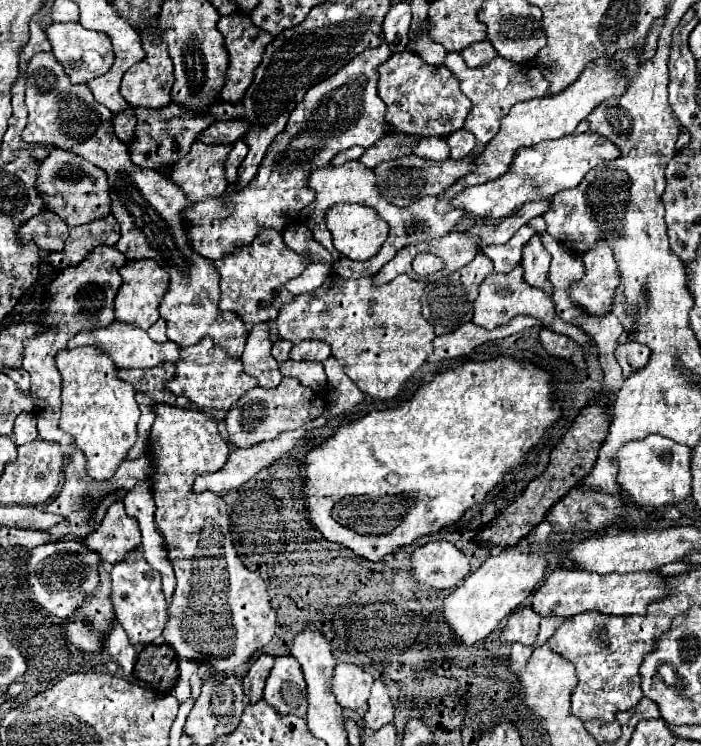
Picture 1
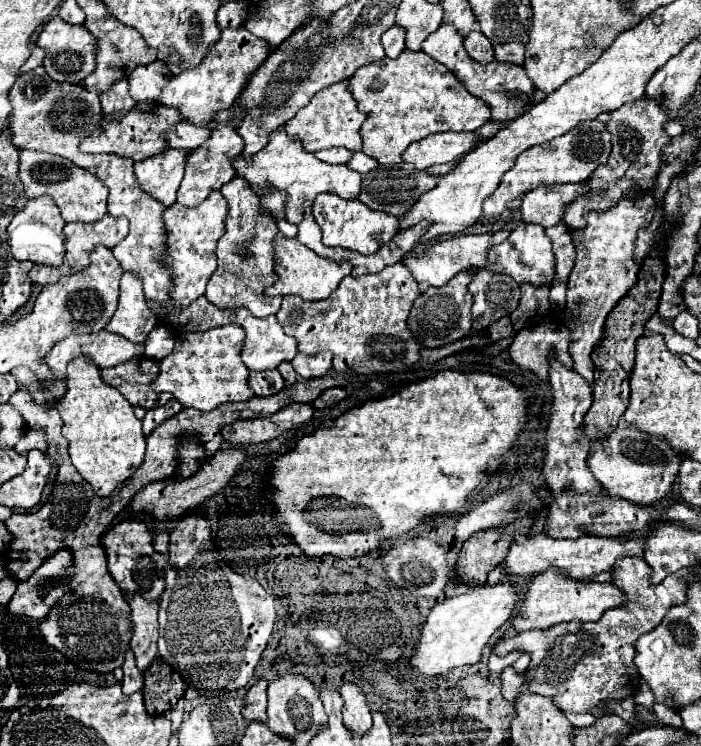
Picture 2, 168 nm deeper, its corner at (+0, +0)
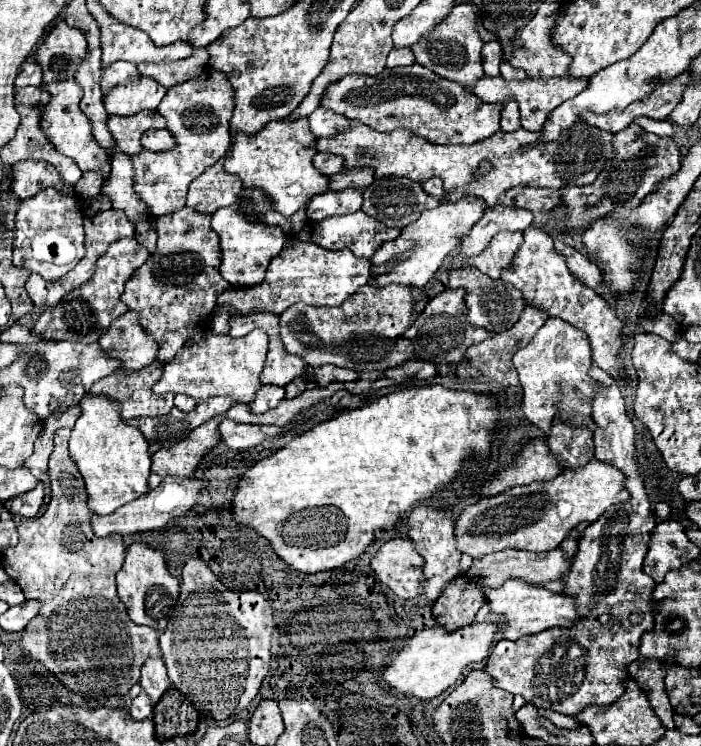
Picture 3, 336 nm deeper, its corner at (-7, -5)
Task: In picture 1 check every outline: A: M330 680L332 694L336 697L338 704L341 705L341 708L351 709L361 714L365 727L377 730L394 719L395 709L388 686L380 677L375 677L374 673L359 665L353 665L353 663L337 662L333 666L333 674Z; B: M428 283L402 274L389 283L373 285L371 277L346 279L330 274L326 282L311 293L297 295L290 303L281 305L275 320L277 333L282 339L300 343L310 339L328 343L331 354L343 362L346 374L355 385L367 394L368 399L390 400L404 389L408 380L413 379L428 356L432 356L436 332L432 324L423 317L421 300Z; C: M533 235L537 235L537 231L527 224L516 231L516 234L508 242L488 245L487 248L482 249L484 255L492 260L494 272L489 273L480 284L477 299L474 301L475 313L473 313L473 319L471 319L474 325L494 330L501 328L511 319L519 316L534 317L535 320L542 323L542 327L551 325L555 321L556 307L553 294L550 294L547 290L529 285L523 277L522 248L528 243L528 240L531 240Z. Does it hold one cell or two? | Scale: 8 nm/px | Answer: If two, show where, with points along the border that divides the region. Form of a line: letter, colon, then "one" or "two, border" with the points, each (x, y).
A: two, border (376, 677), (371, 684), (366, 701), (366, 711), (361, 714)
B: one
C: two, border (520, 263), (518, 262), (507, 272), (494, 272)

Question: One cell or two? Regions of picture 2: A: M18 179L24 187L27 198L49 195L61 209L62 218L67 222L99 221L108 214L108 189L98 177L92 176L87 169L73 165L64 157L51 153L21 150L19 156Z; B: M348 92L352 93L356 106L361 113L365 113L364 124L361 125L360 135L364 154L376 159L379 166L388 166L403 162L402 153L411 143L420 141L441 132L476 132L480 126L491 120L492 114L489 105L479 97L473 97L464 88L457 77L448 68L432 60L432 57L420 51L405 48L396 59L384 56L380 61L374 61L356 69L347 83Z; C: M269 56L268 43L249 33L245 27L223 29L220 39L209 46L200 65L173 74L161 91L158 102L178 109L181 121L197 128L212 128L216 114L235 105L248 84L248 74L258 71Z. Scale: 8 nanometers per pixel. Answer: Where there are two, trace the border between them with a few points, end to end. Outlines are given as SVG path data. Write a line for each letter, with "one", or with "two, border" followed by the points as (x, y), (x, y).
A: one
B: one
C: one

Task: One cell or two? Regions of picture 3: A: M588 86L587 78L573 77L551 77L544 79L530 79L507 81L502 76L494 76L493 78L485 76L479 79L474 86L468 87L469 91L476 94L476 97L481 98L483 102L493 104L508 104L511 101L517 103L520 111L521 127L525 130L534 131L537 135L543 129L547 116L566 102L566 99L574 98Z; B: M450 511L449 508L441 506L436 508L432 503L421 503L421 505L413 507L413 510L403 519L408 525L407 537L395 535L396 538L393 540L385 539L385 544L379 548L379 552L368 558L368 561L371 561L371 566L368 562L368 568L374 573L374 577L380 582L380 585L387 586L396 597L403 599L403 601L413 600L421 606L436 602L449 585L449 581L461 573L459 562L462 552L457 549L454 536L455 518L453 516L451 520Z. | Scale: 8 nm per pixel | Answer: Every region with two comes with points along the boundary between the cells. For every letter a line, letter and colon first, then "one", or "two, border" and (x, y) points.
A: one
B: two, border (407, 537), (413, 542), (414, 549), (423, 559), (423, 593), (415, 600)

